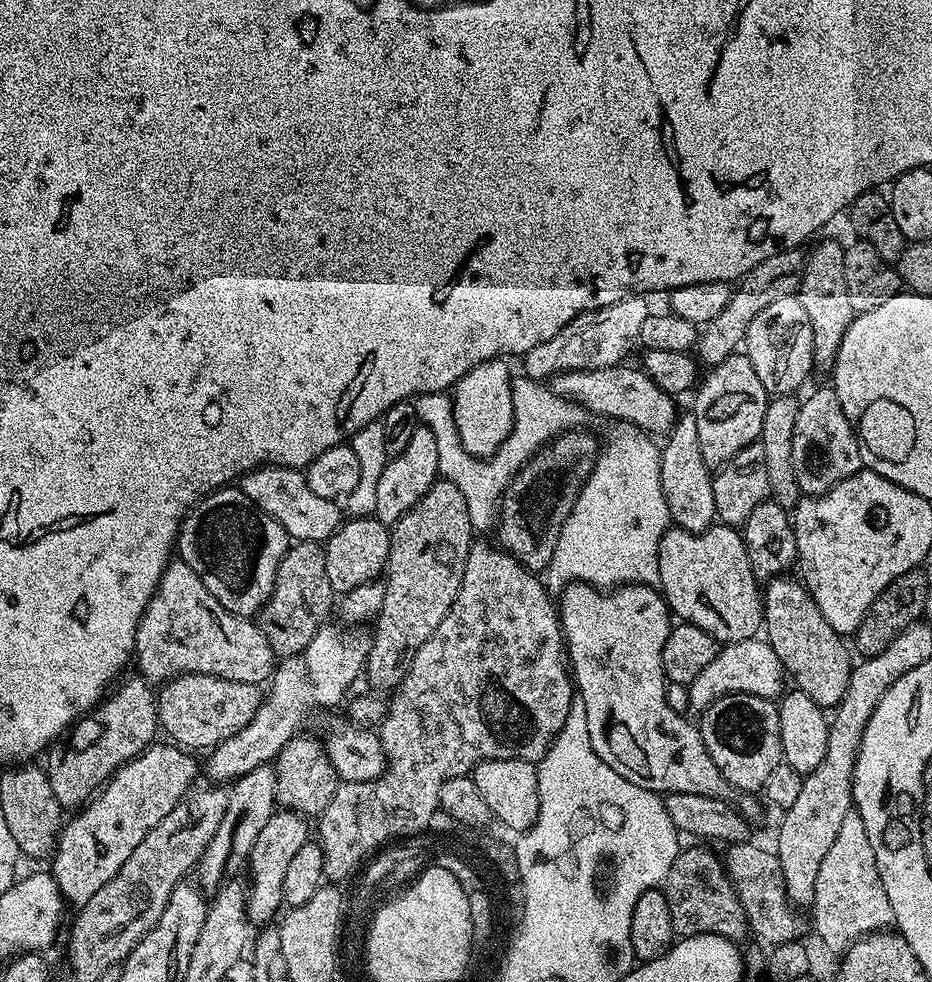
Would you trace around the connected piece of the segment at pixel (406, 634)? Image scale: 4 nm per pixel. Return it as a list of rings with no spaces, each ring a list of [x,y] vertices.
[[[437,478],[433,484],[418,498],[418,502],[402,518],[390,528],[390,554],[386,565],[386,598],[382,601],[380,615],[374,621],[376,633],[373,631],[368,646],[368,661],[364,664],[363,675],[368,676],[369,689],[388,694],[400,687],[406,678],[408,667],[416,651],[438,630],[442,618],[454,606],[454,598],[458,598],[458,590],[462,586],[462,574],[466,570],[466,558],[474,543],[474,529],[470,522],[470,510],[466,510],[466,498],[462,498],[462,490],[454,486],[454,482]]]

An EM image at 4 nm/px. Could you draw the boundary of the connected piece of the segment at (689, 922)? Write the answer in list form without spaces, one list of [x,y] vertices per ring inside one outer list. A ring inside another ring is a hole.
[[[685,847],[677,852],[664,879],[662,891],[670,906],[672,931],[680,938],[698,934],[718,934],[727,940],[743,941],[743,936],[747,937],[750,929],[732,879],[728,877],[721,857],[719,860],[708,849],[711,847],[700,847],[704,848]]]

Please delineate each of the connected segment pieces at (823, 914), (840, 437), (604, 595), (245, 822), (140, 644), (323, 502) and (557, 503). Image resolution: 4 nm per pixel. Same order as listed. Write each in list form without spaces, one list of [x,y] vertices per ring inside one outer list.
[[[855,810],[842,818],[842,827],[826,853],[826,858],[822,858],[818,882],[814,882],[810,911],[817,938],[835,954],[847,952],[855,940],[887,929],[894,921],[890,898],[886,898],[886,886],[882,886],[882,878],[878,874],[874,846],[870,846],[866,826],[860,813]]]
[[[835,387],[820,388],[817,392],[810,393],[801,404],[799,401],[792,417],[792,461],[798,486],[804,496],[820,496],[824,492],[829,492],[838,482],[861,471],[860,441],[856,438],[856,429],[852,427],[842,410],[842,402],[838,402]]]
[[[583,582],[571,585],[563,593],[562,599],[564,601],[559,601],[558,604],[558,615],[566,645],[566,660],[570,665],[570,675],[574,681],[575,691],[578,693],[579,703],[583,704],[586,710],[586,730],[590,730],[590,746],[594,746],[598,758],[602,758],[602,762],[606,762],[610,766],[610,770],[622,774],[622,778],[626,778],[626,782],[634,782],[634,786],[642,786],[646,790],[657,794],[685,792],[686,794],[727,797],[730,786],[718,770],[718,766],[714,766],[714,762],[700,737],[699,727],[693,721],[691,724],[685,713],[670,710],[670,702],[668,701],[669,681],[664,675],[664,667],[662,666],[662,646],[666,646],[666,638],[670,634],[674,623],[673,617],[670,615],[668,601],[651,584],[622,584],[613,587],[611,590],[601,590],[594,584]]]
[[[272,764],[258,766],[254,770],[250,770],[250,774],[239,776],[236,780],[231,781],[222,822],[218,822],[218,830],[214,830],[214,838],[210,838],[204,856],[198,863],[198,873],[200,872],[198,884],[205,893],[215,893],[225,879],[224,871],[227,870],[228,859],[232,856],[232,847],[247,849],[252,840],[258,838],[262,826],[266,826],[266,822],[270,822],[270,818],[277,808],[276,770]]]
[[[179,558],[173,559],[160,575],[160,582],[140,615],[134,664],[135,660],[139,675],[153,686],[163,686],[173,676],[185,676],[187,672],[263,685],[271,681],[278,663],[259,623],[226,610],[206,590],[196,571]]]
[[[277,464],[254,468],[239,477],[238,487],[257,510],[278,521],[293,541],[327,542],[340,529],[341,505],[330,498],[322,498],[322,494],[314,494],[307,475],[299,468],[280,468]]]
[[[584,430],[564,432],[544,445],[520,467],[500,497],[499,547],[510,550],[512,555],[537,574],[543,573],[551,565],[562,526],[574,510],[580,487],[588,481],[596,465],[598,440],[596,444],[590,433],[580,431]]]

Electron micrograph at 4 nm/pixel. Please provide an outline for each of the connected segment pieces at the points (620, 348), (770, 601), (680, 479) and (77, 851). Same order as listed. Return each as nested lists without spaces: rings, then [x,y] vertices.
[[[633,294],[605,308],[580,313],[571,324],[558,330],[554,338],[546,338],[546,342],[524,353],[523,375],[529,376],[531,380],[548,382],[563,372],[589,372],[623,365],[632,347],[640,344],[642,322],[646,322],[650,314],[650,308],[644,300],[647,299],[643,295]]]
[[[773,578],[767,581],[766,587],[763,589],[763,635],[766,637],[768,645],[774,650],[774,654],[778,654],[778,662],[784,667],[791,683],[793,680],[796,683],[793,685],[799,691],[810,694],[810,698],[814,698],[814,702],[818,702],[820,708],[835,709],[836,705],[842,702],[842,694],[846,694],[846,685],[850,682],[850,674],[854,667],[853,653],[850,648],[850,653],[848,653],[848,648],[844,645],[847,644],[845,637],[839,636],[834,630],[834,626],[830,626],[830,622],[826,622],[826,618],[822,618],[822,610],[818,610],[814,598],[803,583],[799,579],[784,579],[788,578]]]
[[[681,415],[672,425],[672,431],[668,433],[660,448],[660,473],[668,519],[675,527],[687,532],[704,532],[717,523],[713,473],[702,458],[702,445],[698,442],[698,422],[695,416]]]
[[[171,742],[160,743],[153,743],[133,760],[126,761],[73,815],[77,816],[61,827],[56,851],[50,857],[50,871],[69,905],[90,902],[90,898],[114,878],[138,842],[142,842],[142,838],[146,838],[146,834],[189,795],[192,779],[196,776],[196,760],[192,757],[195,755]]]

